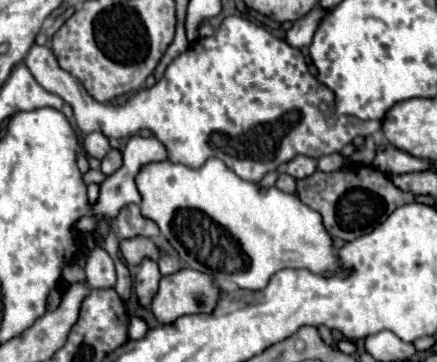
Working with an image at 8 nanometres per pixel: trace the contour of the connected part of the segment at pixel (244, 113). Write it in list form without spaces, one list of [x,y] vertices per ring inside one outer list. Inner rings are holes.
[[[227,16],[213,36],[199,38],[195,46],[189,46],[181,56],[177,56],[165,70],[163,80],[159,80],[153,88],[139,90],[133,98],[129,98],[123,106],[115,104],[99,104],[95,102],[85,88],[75,80],[69,72],[61,70],[55,54],[49,46],[33,44],[23,64],[29,68],[33,78],[47,90],[61,96],[65,102],[73,106],[77,126],[81,132],[103,132],[109,138],[129,138],[137,134],[141,128],[151,130],[167,148],[167,160],[173,164],[181,162],[191,168],[203,166],[209,158],[219,158],[231,168],[239,178],[259,182],[267,172],[277,170],[281,164],[287,164],[299,154],[321,158],[321,172],[335,172],[345,166],[347,158],[341,152],[355,136],[369,136],[381,130],[382,121],[359,120],[355,116],[339,116],[333,124],[327,122],[327,116],[319,110],[319,104],[327,100],[329,112],[333,110],[333,92],[321,84],[315,76],[311,76],[305,56],[301,50],[291,48],[285,40],[275,38],[263,26],[251,22],[245,16]]]

